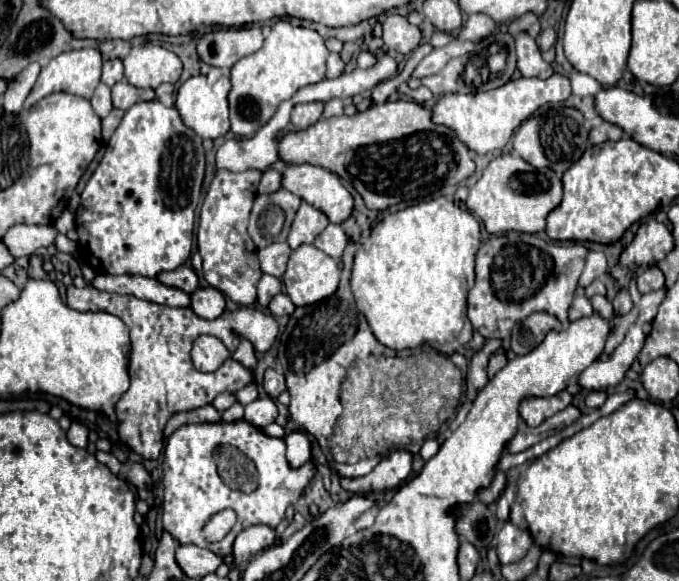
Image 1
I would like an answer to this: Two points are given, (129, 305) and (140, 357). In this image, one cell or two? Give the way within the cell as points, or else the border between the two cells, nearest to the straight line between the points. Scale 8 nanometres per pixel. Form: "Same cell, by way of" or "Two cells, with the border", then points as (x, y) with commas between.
Same cell, by way of (146, 328), (143, 344)

